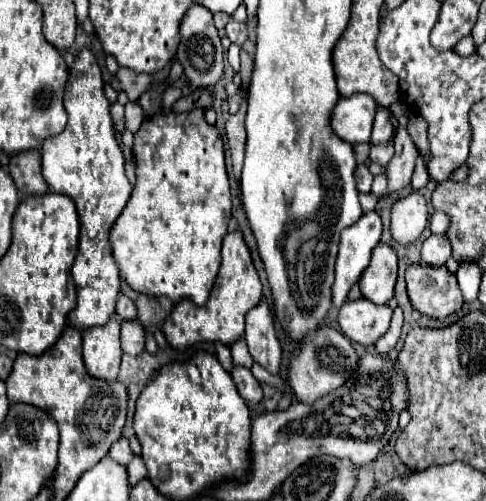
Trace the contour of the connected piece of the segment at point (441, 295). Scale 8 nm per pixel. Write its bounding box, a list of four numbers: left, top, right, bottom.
[406,265,464,319]

